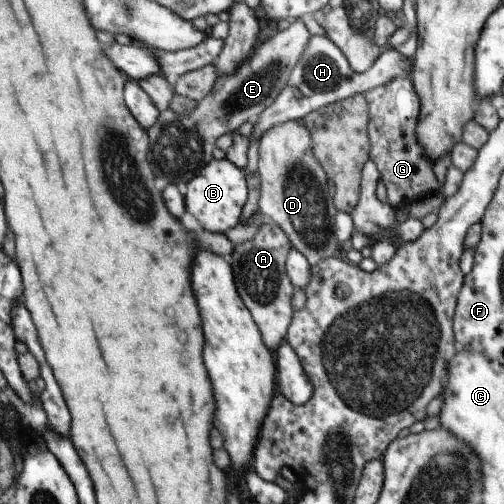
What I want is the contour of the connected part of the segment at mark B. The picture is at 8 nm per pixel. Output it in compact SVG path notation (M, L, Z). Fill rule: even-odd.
M226 157L220 160L213 158L192 180L187 182L185 206L202 228L225 234L227 230L241 222L248 198L249 185L246 169L238 168Z

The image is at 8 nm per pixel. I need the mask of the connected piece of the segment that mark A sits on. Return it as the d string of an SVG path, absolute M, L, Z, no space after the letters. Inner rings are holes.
M265 219L252 236L252 240L235 246L234 252L228 256L241 299L256 319L266 348L274 353L285 341L293 317L292 296L295 288L286 272L286 258L292 249L292 244L282 228L276 222Z

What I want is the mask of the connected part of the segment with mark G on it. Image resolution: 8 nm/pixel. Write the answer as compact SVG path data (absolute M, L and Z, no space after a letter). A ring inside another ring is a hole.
M394 78L384 86L368 90L364 98L369 110L369 159L376 164L386 186L389 209L406 210L411 202L424 200L426 196L441 190L441 179L434 174L433 164L416 138L421 102L413 83L409 79Z

